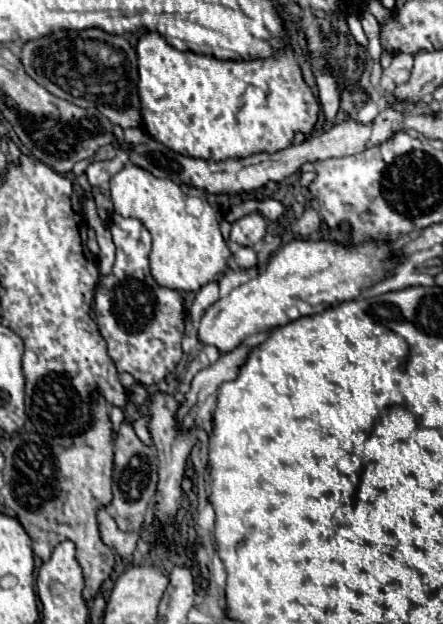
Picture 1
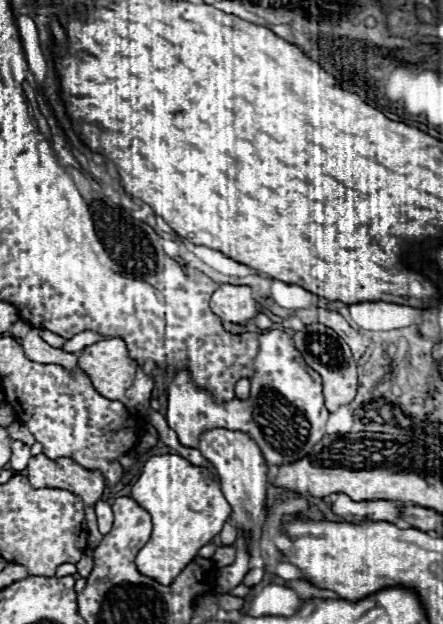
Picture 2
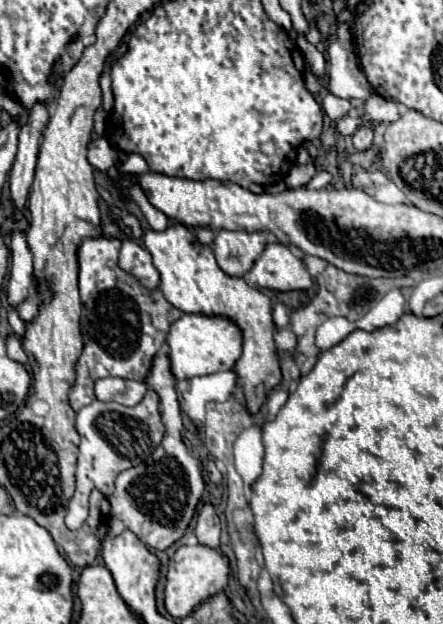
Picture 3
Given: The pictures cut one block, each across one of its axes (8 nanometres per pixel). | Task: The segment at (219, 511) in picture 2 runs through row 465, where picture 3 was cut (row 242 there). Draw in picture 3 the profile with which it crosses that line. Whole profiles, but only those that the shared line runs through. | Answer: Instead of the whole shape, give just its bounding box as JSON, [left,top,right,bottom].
[144,224,282,414]

